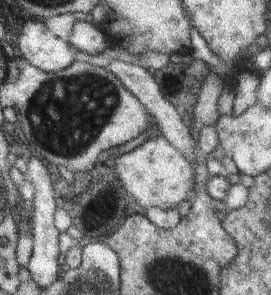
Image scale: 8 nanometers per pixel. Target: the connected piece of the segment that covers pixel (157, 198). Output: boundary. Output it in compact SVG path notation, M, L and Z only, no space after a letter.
M161 136L141 143L135 149L131 149L129 153L115 157L113 159L113 173L115 173L117 181L121 183L121 187L127 191L127 195L131 199L135 199L135 202L139 203L139 206L144 210L149 208L157 208L162 211L176 209L178 203L189 198L187 193L191 191L189 187L191 187L191 179L193 178L193 175L191 175L191 167L183 159L183 155L177 153Z

